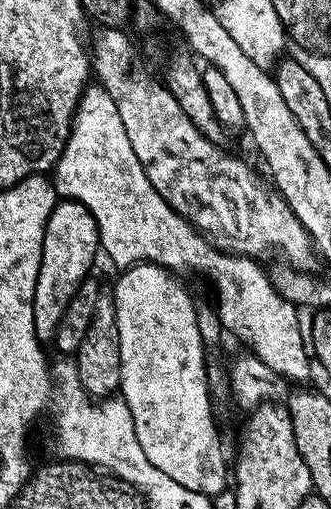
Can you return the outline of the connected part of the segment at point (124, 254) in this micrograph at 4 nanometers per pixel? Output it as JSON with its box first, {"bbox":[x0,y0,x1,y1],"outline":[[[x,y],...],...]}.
{"bbox":[52,84,312,385],"outline":[[[89,84],[82,92],[69,141],[66,142],[64,153],[53,169],[52,178],[59,198],[84,205],[93,215],[99,231],[99,246],[103,254],[106,253],[118,267],[117,270],[123,271],[142,262],[154,262],[176,275],[194,271],[218,276],[216,285],[221,305],[216,316],[221,328],[225,332],[232,331],[234,336],[250,345],[249,348],[255,357],[289,382],[302,385],[305,384],[302,382],[309,379],[312,357],[307,338],[306,341],[304,339],[297,306],[279,295],[269,272],[266,269],[264,271],[257,260],[249,256],[219,252],[197,228],[191,226],[186,218],[176,214],[166,199],[160,197],[160,193],[157,193],[134,153],[115,101],[101,84]]]}

